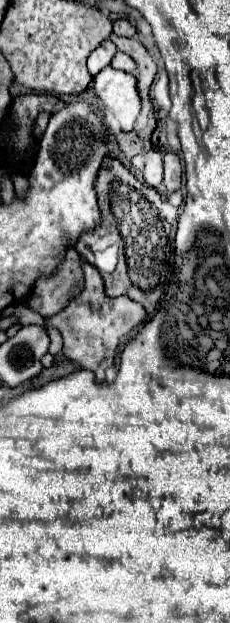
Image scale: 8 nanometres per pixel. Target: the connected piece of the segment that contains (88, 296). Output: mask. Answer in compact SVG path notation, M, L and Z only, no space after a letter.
M85 262L83 274L85 274L83 292L77 298L73 298L65 310L49 318L49 324L63 334L63 354L69 360L79 362L81 368L95 372L97 382L105 382L105 370L113 364L119 340L129 332L133 332L145 320L147 312L139 302L133 302L127 296L109 298L105 294L105 282L95 266Z

